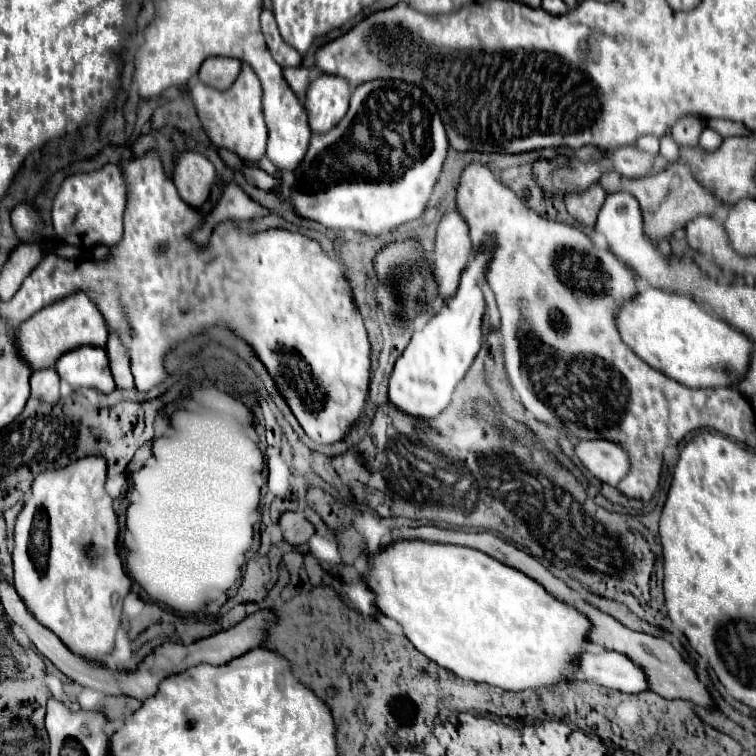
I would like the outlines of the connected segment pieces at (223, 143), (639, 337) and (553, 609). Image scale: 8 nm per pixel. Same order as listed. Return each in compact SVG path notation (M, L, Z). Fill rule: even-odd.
M249 64L243 66L243 72L235 80L235 84L229 90L217 90L206 86L200 81L195 81L191 89L192 99L195 100L199 118L203 122L203 128L211 142L217 148L227 148L235 152L245 162L255 162L265 156L265 144L267 144L267 128L263 122L263 110L261 110L261 84L255 72Z
M647 288L623 304L615 312L615 326L627 348L645 364L689 388L735 386L745 376L749 356L755 350L745 334L709 314L691 296L669 294L659 288Z
M395 540L379 552L369 552L371 568L363 576L375 594L379 612L401 624L409 642L435 664L459 678L485 682L503 690L535 690L565 680L571 660L587 644L587 618L547 596L541 584L495 558L465 546L435 544L425 540Z

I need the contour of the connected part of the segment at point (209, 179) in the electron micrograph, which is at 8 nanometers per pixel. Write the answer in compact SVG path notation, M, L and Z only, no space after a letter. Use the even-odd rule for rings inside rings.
M177 152L173 166L173 182L179 196L193 208L209 198L215 184L213 164L199 152Z

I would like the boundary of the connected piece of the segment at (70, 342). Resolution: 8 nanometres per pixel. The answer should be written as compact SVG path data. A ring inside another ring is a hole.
M75 292L41 308L19 328L19 350L33 370L55 368L59 356L69 350L75 350L79 346L105 346L107 334L109 330L99 308L89 300L87 294Z

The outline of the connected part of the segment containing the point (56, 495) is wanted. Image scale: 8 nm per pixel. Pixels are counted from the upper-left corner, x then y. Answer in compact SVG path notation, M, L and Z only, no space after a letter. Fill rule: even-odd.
M85 456L75 464L61 470L47 470L37 474L31 486L31 496L27 498L15 524L15 548L13 548L13 568L15 568L15 588L23 596L23 602L35 618L51 628L75 654L87 656L87 660L101 660L115 648L115 632L121 620L121 600L131 590L131 580L125 574L123 560L117 552L119 522L113 510L113 498L105 492L107 462L103 456ZM85 546L97 548L97 558L89 560L83 552Z

